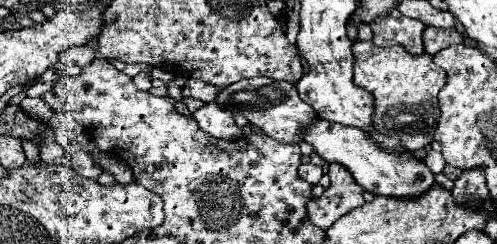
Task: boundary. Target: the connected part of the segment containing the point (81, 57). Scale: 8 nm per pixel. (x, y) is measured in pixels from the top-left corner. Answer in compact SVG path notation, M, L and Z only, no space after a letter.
M84 45L84 47L74 47L74 49L70 49L70 51L66 51L64 55L62 55L62 63L66 63L66 65L78 65L78 67L86 67L88 63L92 63L96 59L96 51L92 49L92 47L88 47L88 45Z

